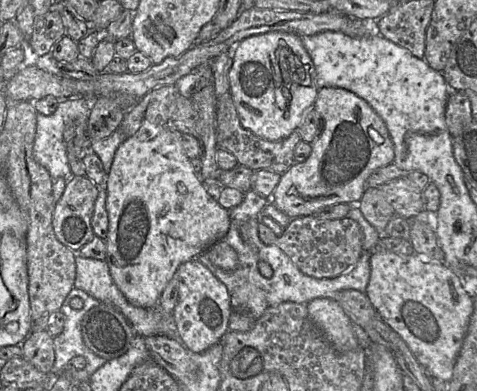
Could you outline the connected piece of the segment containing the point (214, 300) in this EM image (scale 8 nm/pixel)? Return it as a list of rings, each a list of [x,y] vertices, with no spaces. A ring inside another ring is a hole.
[[[196,258],[181,264],[174,277],[178,279],[179,286],[178,302],[172,315],[182,344],[194,353],[202,353],[219,343],[229,331],[230,294],[226,286]]]

